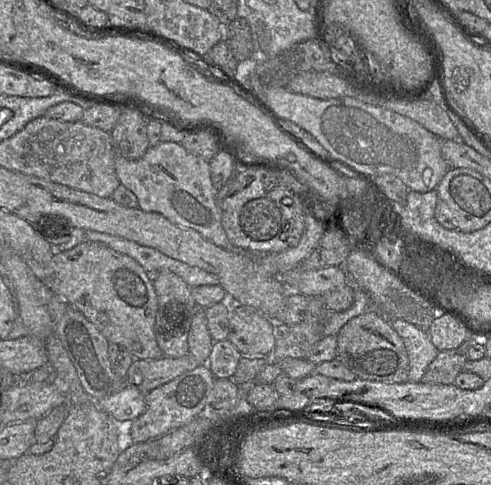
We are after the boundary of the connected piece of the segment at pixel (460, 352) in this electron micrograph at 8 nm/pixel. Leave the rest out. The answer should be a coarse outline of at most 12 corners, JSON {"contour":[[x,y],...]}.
{"contour":[[469,339],[439,351],[421,382],[453,384],[463,371]]}

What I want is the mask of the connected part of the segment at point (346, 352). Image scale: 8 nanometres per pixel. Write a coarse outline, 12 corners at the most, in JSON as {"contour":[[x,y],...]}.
{"contour":[[377,310],[337,333],[357,378],[408,382],[402,338]]}

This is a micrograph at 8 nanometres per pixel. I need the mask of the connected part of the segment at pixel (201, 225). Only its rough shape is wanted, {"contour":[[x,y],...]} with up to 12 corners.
{"contour":[[159,142],[137,160],[116,154],[139,209],[221,248],[209,161]]}

